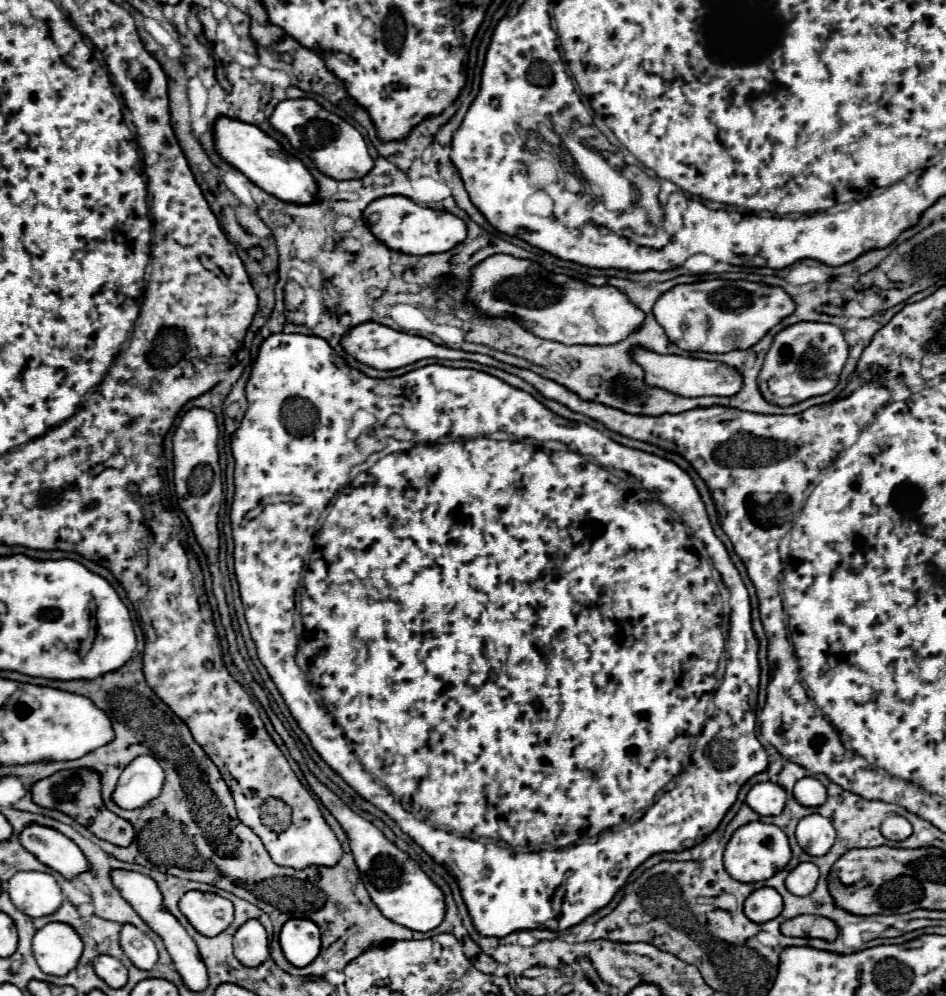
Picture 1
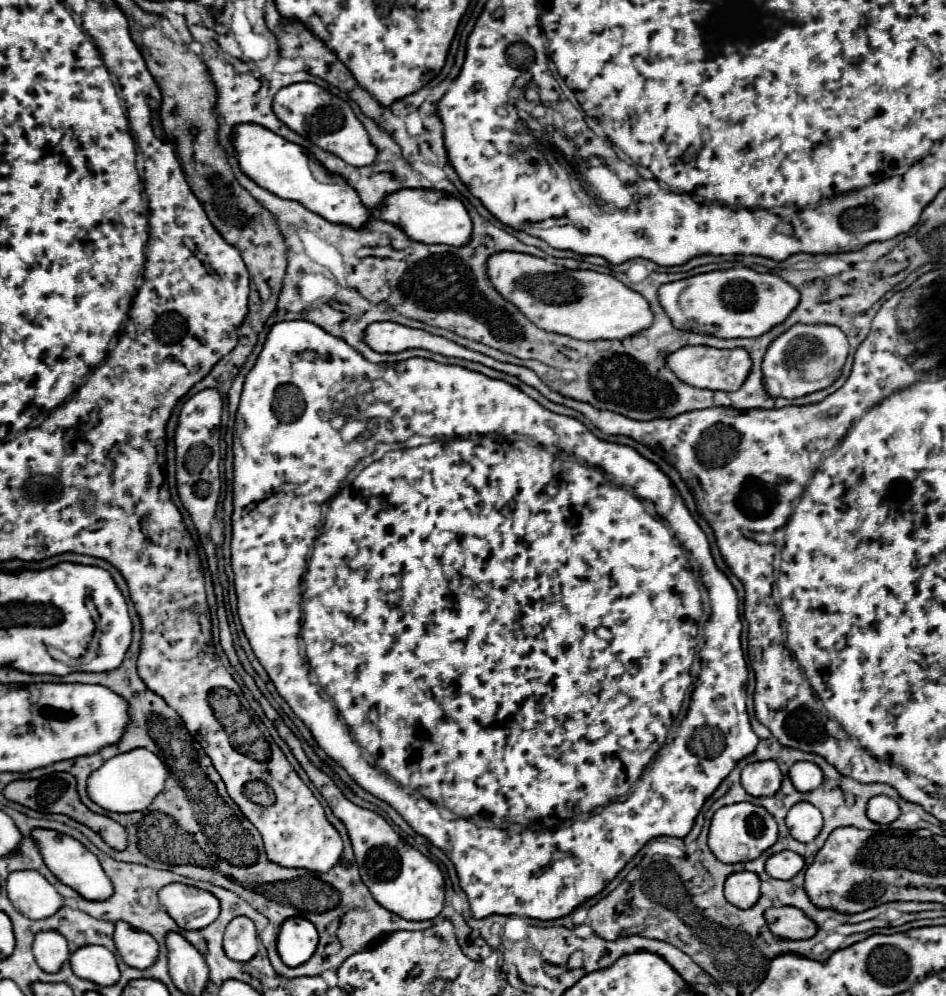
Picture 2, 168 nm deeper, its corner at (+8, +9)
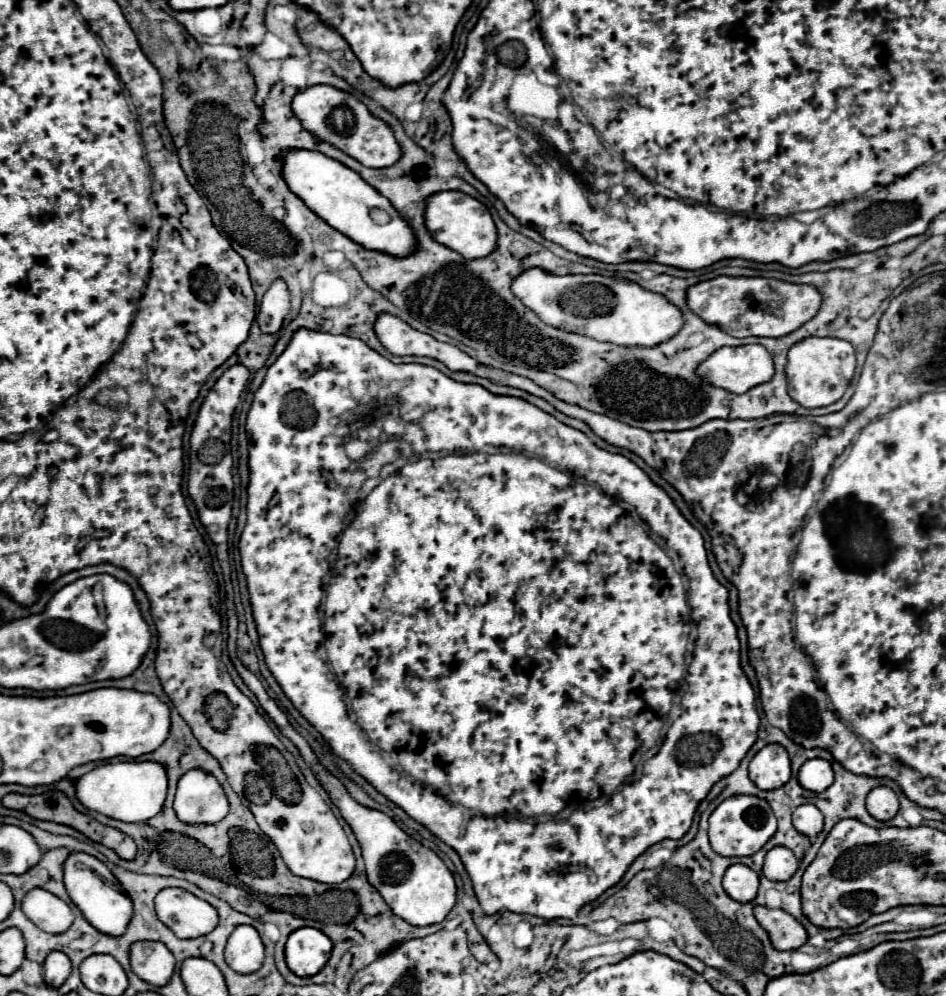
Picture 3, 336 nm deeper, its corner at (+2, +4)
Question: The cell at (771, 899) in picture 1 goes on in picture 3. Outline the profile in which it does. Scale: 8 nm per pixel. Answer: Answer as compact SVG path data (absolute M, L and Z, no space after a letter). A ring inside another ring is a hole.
M731 865L723 877L723 889L731 899L739 903L749 903L757 895L759 875L747 865Z

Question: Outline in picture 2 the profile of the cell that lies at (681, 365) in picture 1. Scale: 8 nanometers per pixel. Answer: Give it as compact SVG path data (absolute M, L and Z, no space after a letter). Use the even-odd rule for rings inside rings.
M685 346L679 348L677 352L667 354L665 366L677 374L677 378L689 386L695 388L709 388L709 390L739 390L739 386L745 382L749 368L751 368L751 358L747 350L743 348L733 348L733 350L717 350L709 346Z

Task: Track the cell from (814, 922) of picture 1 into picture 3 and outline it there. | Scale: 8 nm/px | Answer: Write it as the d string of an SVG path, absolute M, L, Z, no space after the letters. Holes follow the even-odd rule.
M763 905L753 907L755 919L769 933L769 939L779 951L799 949L807 941L807 933L797 919L793 919L783 909L767 909Z

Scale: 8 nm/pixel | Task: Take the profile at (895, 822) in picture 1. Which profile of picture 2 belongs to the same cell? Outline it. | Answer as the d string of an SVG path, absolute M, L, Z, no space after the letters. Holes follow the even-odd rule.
M875 796L867 804L867 816L877 824L891 824L901 816L901 808L895 800L887 796Z

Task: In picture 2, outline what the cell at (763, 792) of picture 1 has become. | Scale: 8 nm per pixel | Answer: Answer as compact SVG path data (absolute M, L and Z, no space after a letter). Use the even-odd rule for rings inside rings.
M755 762L747 764L741 772L741 784L751 796L773 796L781 786L781 772L775 762Z

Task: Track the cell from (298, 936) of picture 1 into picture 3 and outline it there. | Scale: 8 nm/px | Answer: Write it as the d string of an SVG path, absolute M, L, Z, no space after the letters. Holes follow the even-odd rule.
M301 927L293 931L287 939L287 965L297 977L313 977L329 961L331 949L333 943L323 931L313 927Z

